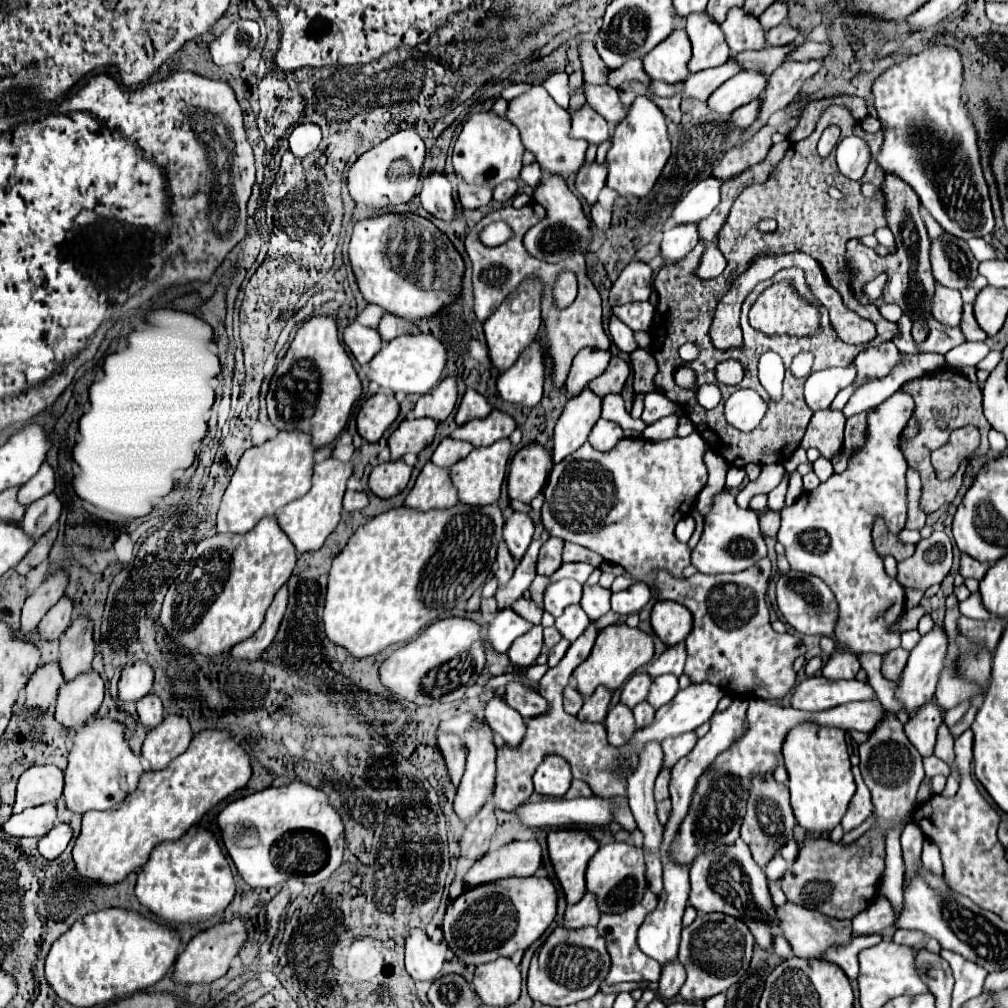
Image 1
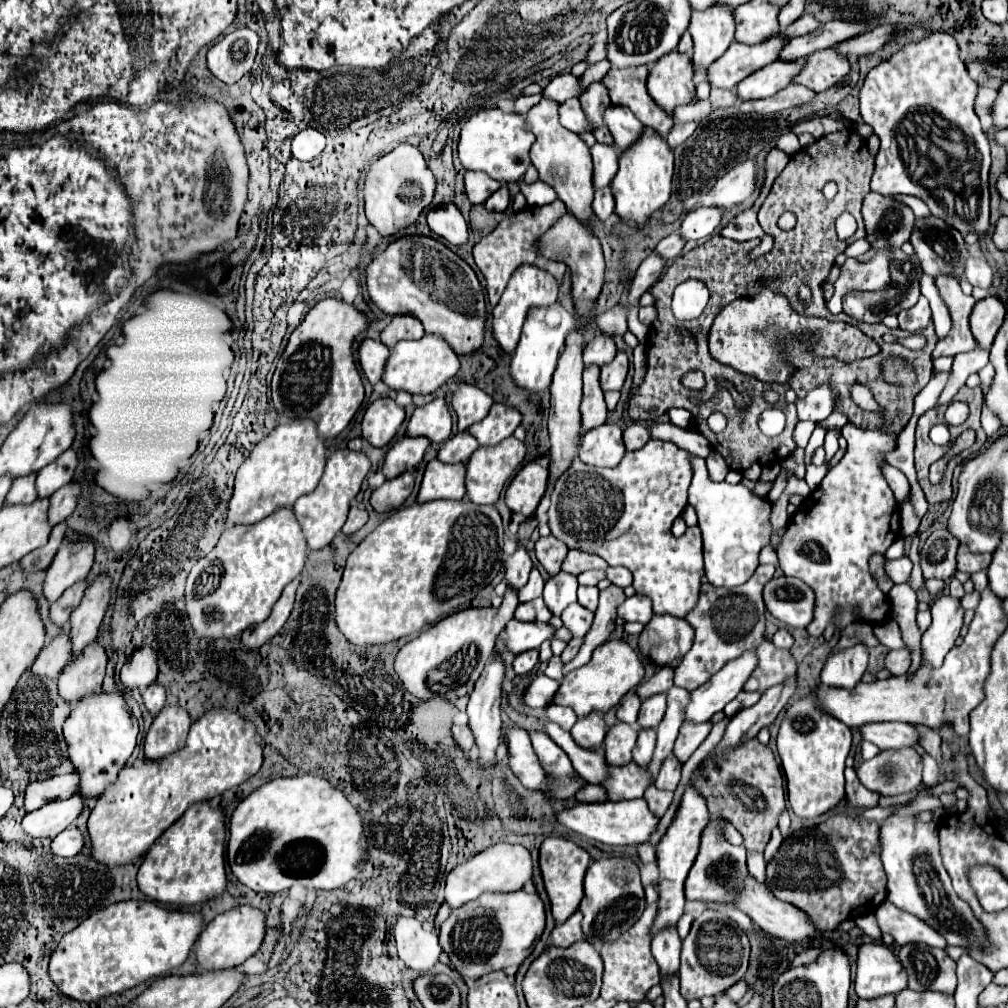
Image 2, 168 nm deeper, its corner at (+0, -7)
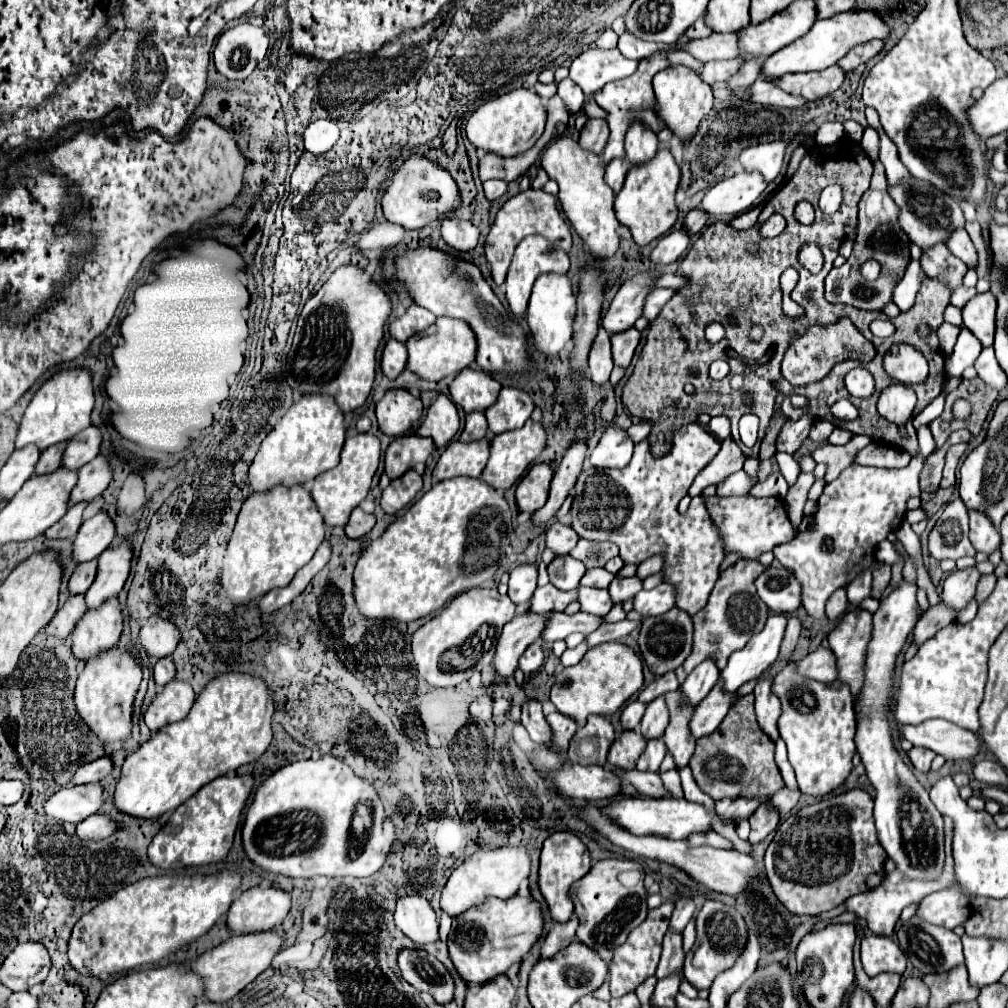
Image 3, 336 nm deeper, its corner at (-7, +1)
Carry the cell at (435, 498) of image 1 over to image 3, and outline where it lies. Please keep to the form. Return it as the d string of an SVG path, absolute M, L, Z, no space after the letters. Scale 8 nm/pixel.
M482 438L476 442L460 442L454 440L448 444L444 454L440 456L434 478L448 480L454 476L472 476L478 478L490 456L490 440Z

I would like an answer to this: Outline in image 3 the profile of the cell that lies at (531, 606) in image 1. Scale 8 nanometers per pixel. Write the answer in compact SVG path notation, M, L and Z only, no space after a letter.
M546 584L544 588L536 588L534 596L530 600L530 610L532 612L564 612L564 608L574 602L578 596L578 588L572 592L558 590L552 584Z

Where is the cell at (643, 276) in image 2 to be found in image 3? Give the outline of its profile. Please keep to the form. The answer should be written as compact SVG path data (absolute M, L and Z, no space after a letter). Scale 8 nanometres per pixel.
M684 226L674 228L666 236L662 236L658 246L652 250L652 264L654 266L666 266L666 264L680 260L680 256L686 252L686 248L690 244L690 238L692 236L688 234L688 230Z

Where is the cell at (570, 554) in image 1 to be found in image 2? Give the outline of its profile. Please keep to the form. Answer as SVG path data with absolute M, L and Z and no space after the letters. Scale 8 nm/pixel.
M569 550L565 562L563 562L563 572L569 572L573 576L585 572L585 570L605 570L607 568L607 562L595 554L587 554L587 552L581 552L581 550Z

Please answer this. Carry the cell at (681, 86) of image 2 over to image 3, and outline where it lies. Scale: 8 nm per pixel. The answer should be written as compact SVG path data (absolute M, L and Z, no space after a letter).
M670 66L654 76L654 110L658 118L674 132L674 136L680 138L680 142L686 146L694 134L698 132L700 120L710 112L712 108L712 90L708 84L702 82L702 78L686 66Z

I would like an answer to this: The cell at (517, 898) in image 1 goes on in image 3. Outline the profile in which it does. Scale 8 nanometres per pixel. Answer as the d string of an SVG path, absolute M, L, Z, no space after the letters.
M512 896L508 900L488 898L452 920L448 936L450 960L464 982L484 984L498 974L504 974L514 962L520 962L524 954L528 954L542 934L542 924L540 904L532 896Z

